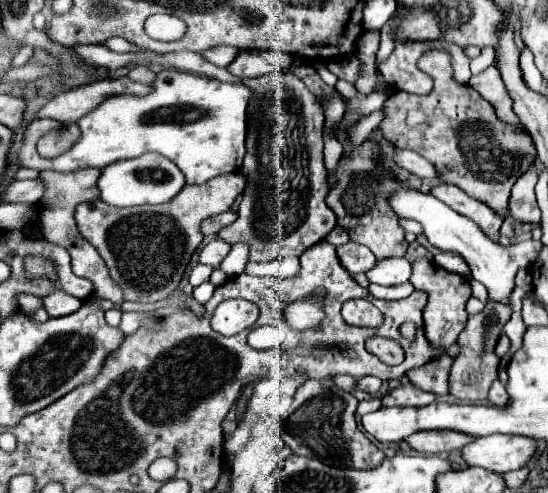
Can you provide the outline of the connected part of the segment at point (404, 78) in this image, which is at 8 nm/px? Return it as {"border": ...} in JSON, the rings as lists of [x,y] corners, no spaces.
{"border":[[[419,40],[397,42],[391,56],[379,64],[379,70],[385,82],[395,86],[397,90],[405,90],[413,94],[429,94],[429,90],[433,88],[433,80],[417,68],[417,60],[423,52],[435,46],[441,46],[441,42],[439,40],[435,42],[419,42]]]}

